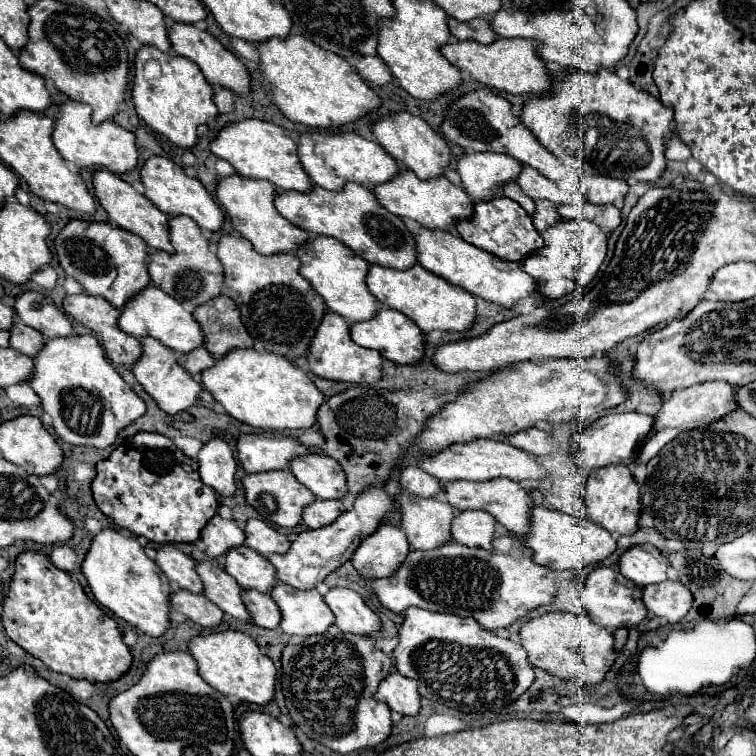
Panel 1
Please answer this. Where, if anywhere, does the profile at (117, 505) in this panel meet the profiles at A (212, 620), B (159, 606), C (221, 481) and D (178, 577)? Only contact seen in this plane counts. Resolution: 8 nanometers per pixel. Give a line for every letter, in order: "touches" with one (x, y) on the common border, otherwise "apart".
A: apart
B: touches (129, 532)
C: touches (205, 483)
D: touches (165, 543)

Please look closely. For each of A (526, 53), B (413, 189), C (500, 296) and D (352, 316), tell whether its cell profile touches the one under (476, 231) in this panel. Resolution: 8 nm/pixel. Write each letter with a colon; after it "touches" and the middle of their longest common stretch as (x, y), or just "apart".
A: apart
B: touches (464, 218)
C: touches (480, 248)
D: apart

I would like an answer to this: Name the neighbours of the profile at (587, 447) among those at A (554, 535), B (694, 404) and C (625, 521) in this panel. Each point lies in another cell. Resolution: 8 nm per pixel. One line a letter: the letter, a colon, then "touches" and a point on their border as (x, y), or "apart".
A: apart
B: touches (644, 440)
C: touches (609, 464)

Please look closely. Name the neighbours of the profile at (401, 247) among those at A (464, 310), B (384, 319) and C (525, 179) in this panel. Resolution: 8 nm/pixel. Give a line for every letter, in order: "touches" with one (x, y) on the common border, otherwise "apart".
A: touches (391, 267)
B: apart
C: apart

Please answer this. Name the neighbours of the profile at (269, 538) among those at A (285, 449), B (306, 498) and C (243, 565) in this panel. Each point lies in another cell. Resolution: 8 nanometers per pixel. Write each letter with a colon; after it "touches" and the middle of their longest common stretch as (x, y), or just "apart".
A: apart
B: touches (270, 523)
C: touches (254, 550)

